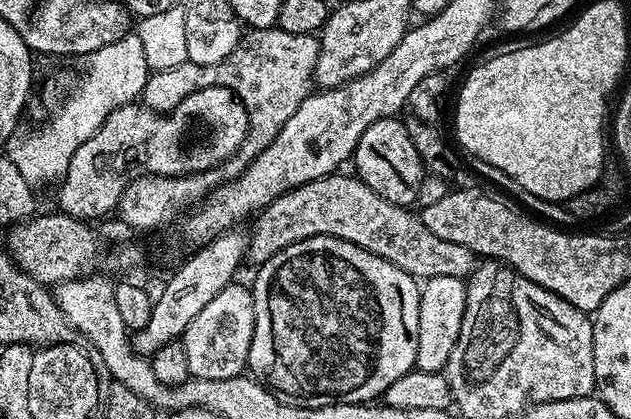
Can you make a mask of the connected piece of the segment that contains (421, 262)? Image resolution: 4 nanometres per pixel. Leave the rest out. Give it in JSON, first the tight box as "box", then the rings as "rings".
{"box":[245,174,477,281],"rings":[[[332,174],[292,188],[281,194],[268,208],[254,217],[255,229],[247,236],[245,260],[249,265],[265,263],[273,254],[301,242],[305,238],[332,236],[353,242],[405,270],[420,281],[429,278],[461,278],[467,280],[477,267],[477,257],[469,246],[437,238],[426,228],[410,207],[394,204],[360,180],[358,175]]]}

